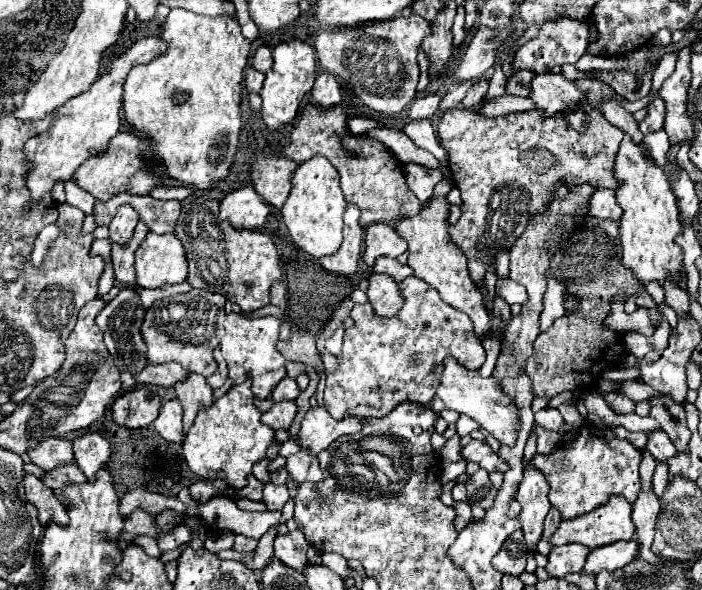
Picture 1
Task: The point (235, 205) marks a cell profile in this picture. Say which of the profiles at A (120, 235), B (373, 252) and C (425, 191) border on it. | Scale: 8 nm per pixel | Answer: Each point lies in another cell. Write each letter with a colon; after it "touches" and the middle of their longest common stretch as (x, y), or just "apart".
A: apart
B: apart
C: apart

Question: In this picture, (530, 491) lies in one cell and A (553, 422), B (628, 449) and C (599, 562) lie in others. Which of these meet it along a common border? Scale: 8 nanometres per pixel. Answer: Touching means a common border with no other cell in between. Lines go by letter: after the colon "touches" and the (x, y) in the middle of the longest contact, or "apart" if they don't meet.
A: apart
B: touches (546, 482)
C: apart

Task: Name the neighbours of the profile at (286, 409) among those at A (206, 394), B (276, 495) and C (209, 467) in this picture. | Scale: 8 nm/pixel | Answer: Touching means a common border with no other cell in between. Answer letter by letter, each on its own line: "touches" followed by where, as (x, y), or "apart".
A: apart
B: apart
C: touches (265, 423)

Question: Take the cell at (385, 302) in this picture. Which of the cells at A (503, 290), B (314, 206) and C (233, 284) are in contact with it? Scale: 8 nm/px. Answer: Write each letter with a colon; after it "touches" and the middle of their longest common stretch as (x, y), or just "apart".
A: apart
B: apart
C: apart

